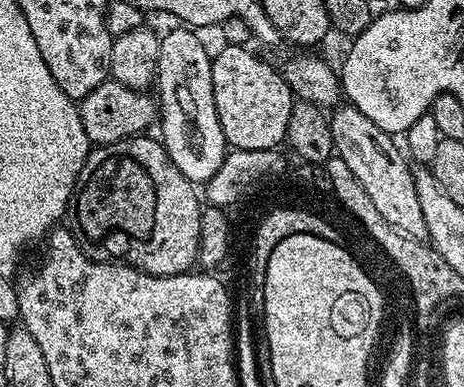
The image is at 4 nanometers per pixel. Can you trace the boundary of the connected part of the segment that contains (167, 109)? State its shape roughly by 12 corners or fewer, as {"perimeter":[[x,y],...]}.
{"perimeter":[[201,34],[160,37],[158,130],[174,167],[207,183],[226,142]]}

